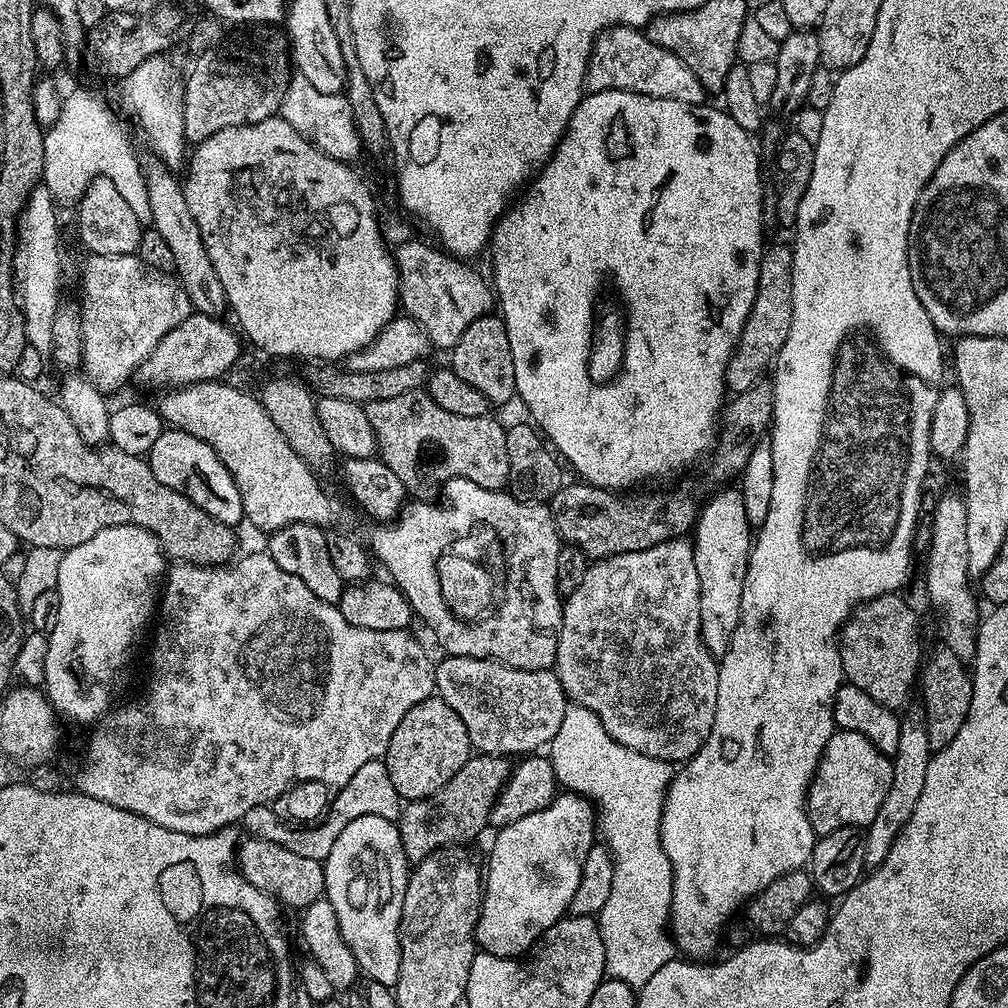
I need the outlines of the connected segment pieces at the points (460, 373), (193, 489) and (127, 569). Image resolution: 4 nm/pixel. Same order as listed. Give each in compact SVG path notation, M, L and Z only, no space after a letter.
M489 314L470 322L456 347L451 349L450 356L452 356L450 367L458 378L474 386L488 399L489 405L508 404L514 400L516 396L514 358L510 354L510 338L499 315Z
M165 430L158 442L150 446L146 459L150 470L154 470L154 478L158 478L162 486L178 490L178 494L190 498L194 506L206 510L210 518L218 518L218 522L229 526L236 526L244 520L242 494L238 494L238 486L234 486L230 470L222 466L222 458L218 458L218 454L214 454L212 447L204 440L179 430Z
M133 524L110 526L106 530L98 530L98 534L94 534L94 538L86 538L86 542L67 549L67 551L63 553L62 599L58 602L58 622L54 622L54 630L47 633L46 678L42 685L48 700L52 703L52 707L56 709L57 713L59 713L63 719L65 716L66 719L73 720L76 724L88 724L87 726L92 726L108 715L110 709L113 707L112 691L116 688L116 679L119 678L120 671L127 666L128 659L132 656L132 643L134 643L147 628L149 631L150 625L153 623L154 613L158 608L158 593L161 591L162 581L165 575L166 557L164 555L164 549L160 547L158 538L154 534L150 534L150 530L139 528Z

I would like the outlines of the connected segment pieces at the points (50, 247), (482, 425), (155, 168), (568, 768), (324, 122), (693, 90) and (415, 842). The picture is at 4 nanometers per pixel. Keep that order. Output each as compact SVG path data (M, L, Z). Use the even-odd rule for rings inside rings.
M38 186L28 195L28 203L20 213L16 254L12 259L12 275L18 297L20 315L24 318L24 339L43 354L52 351L54 318L60 301L60 228L56 225L58 204L50 190Z
M427 391L398 394L398 398L386 398L386 402L370 402L366 405L370 426L376 435L379 459L384 461L398 478L402 478L409 493L424 492L427 488L443 486L448 480L466 478L483 488L503 489L508 482L510 462L506 462L506 428L491 420L491 415L474 418L459 417L442 410Z
M162 162L143 165L146 180L146 190L152 197L150 203L150 224L162 236L163 241L170 246L173 254L173 269L186 294L190 298L193 309L204 312L208 316L219 317L220 311L228 308L228 299L222 290L222 282L218 282L218 274L214 274L214 266L210 256L206 254L206 246L198 234L198 224L190 214L190 206L186 206L184 190L179 179L171 176L171 169Z
M569 703L567 710L562 714L560 723L556 725L551 733L550 744L551 740L552 752L550 751L550 759L554 766L557 785L561 789L577 793L583 796L584 799L591 800L596 813L599 839L603 841L609 854L612 856L613 881L611 883L610 896L598 915L600 933L602 934L602 946L606 946L606 966L604 971L611 979L621 980L626 982L626 986L630 986L633 990L639 990L642 986L646 986L646 982L650 982L650 978L654 978L654 974L658 974L658 970L662 970L662 966L669 964L678 952L668 929L672 915L672 867L670 866L670 858L666 858L666 850L662 850L662 838L660 837L660 819L664 809L664 793L667 792L668 784L672 781L674 775L673 765L666 760L646 758L642 754L638 754L634 750L614 742L614 738L610 738L610 734L606 734L606 726L602 726L600 719L580 704Z
M297 79L284 93L284 100L280 104L279 115L283 116L298 134L302 134L314 144L318 150L322 150L330 158L345 162L356 162L362 156L360 135L354 122L354 114L350 110L347 95L335 92L334 94L321 94L310 86L310 82Z
M627 26L605 28L597 35L584 82L588 92L622 90L687 104L702 104L706 100L702 82L694 78L694 72L686 66L686 62L682 62L682 58L678 58L678 54L650 42L640 28Z
M473 754L469 756L466 766L442 786L432 796L421 800L413 800L403 805L398 821L402 850L406 854L409 865L422 863L427 856L434 854L439 848L471 845L471 840L483 828L489 827L488 815L492 812L494 802L500 797L513 765L506 756L485 756Z

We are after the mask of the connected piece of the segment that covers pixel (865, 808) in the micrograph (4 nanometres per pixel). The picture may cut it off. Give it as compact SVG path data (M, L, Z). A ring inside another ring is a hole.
M833 731L830 742L826 742L826 750L818 762L816 772L812 775L812 782L808 785L808 817L810 826L817 837L830 834L839 828L867 829L870 822L874 822L874 814L878 814L878 806L882 806L882 798L886 798L886 790L890 790L892 781L892 761L870 738L862 738L862 734Z

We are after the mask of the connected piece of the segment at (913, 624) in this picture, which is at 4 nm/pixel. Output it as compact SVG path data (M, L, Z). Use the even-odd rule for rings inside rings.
M887 592L885 596L876 596L873 600L858 605L838 633L840 657L847 683L858 686L858 690L866 690L866 694L882 702L882 706L900 710L900 707L907 702L908 695L911 692L913 695L914 685L922 668L920 624L916 620L919 620L918 614L910 610L910 606L906 606L903 595L894 592Z

